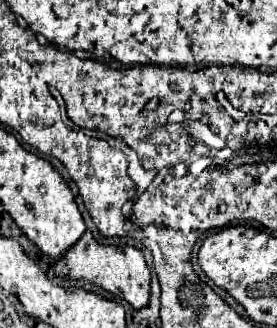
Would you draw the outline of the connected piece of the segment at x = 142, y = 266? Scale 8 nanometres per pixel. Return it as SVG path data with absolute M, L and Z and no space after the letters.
M86 230L82 234L82 238L68 252L64 252L62 258L56 260L54 270L56 270L56 276L62 276L62 278L68 276L72 280L94 282L94 284L102 286L104 290L108 290L110 294L124 298L134 308L146 306L148 298L150 298L150 270L146 266L146 258L144 258L142 250L128 246L128 244L126 246L98 244L90 230Z

